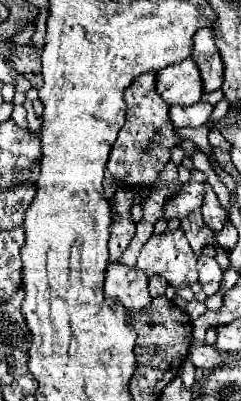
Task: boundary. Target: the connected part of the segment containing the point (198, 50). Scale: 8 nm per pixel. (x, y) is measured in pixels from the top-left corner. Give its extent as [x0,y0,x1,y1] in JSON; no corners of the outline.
[192,27,224,93]

